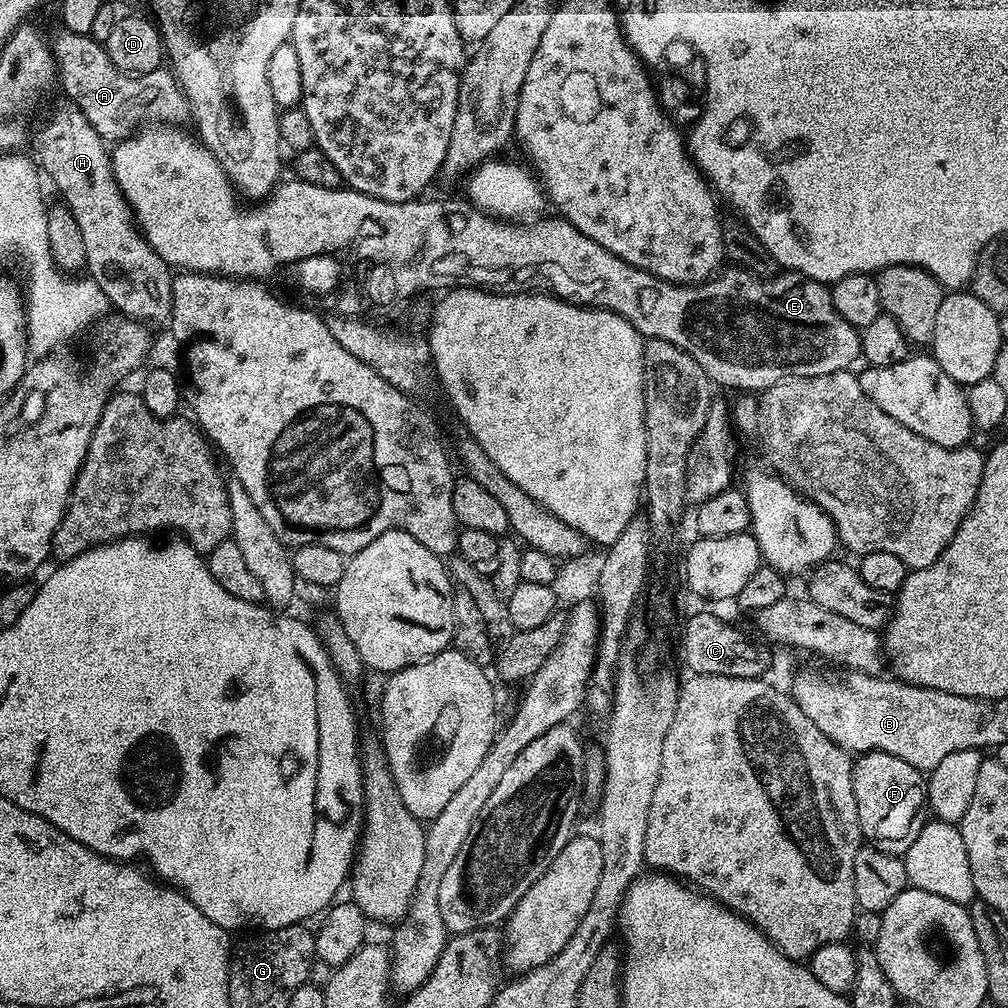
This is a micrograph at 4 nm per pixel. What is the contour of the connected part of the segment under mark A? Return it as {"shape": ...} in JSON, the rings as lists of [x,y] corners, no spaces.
{"shape":[[[57,31],[56,41],[51,41],[52,55],[56,57],[58,84],[69,101],[98,130],[106,142],[119,142],[128,139],[145,123],[151,114],[153,121],[163,121],[168,126],[180,126],[190,116],[188,99],[180,89],[180,83],[167,67],[161,66],[153,72],[133,76],[120,72],[114,62],[110,62],[104,45],[92,39],[91,35],[82,36],[73,32]]]}

